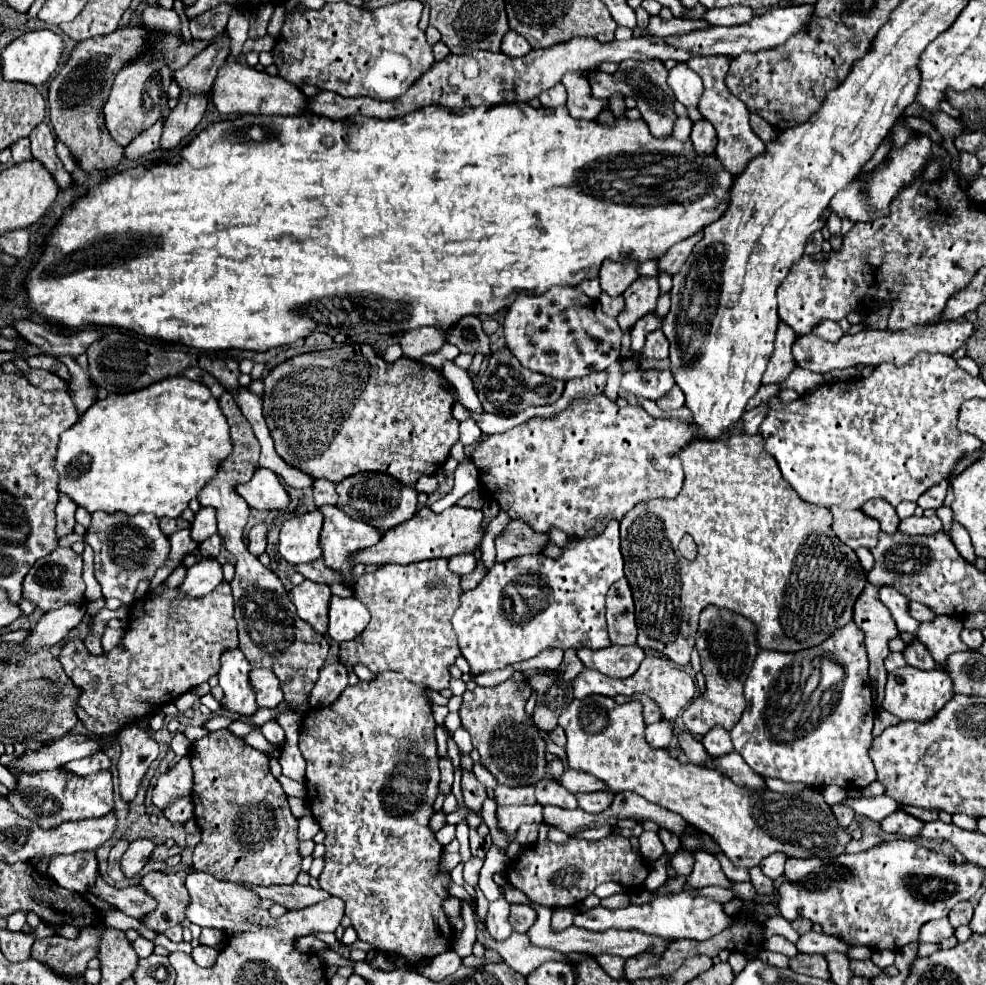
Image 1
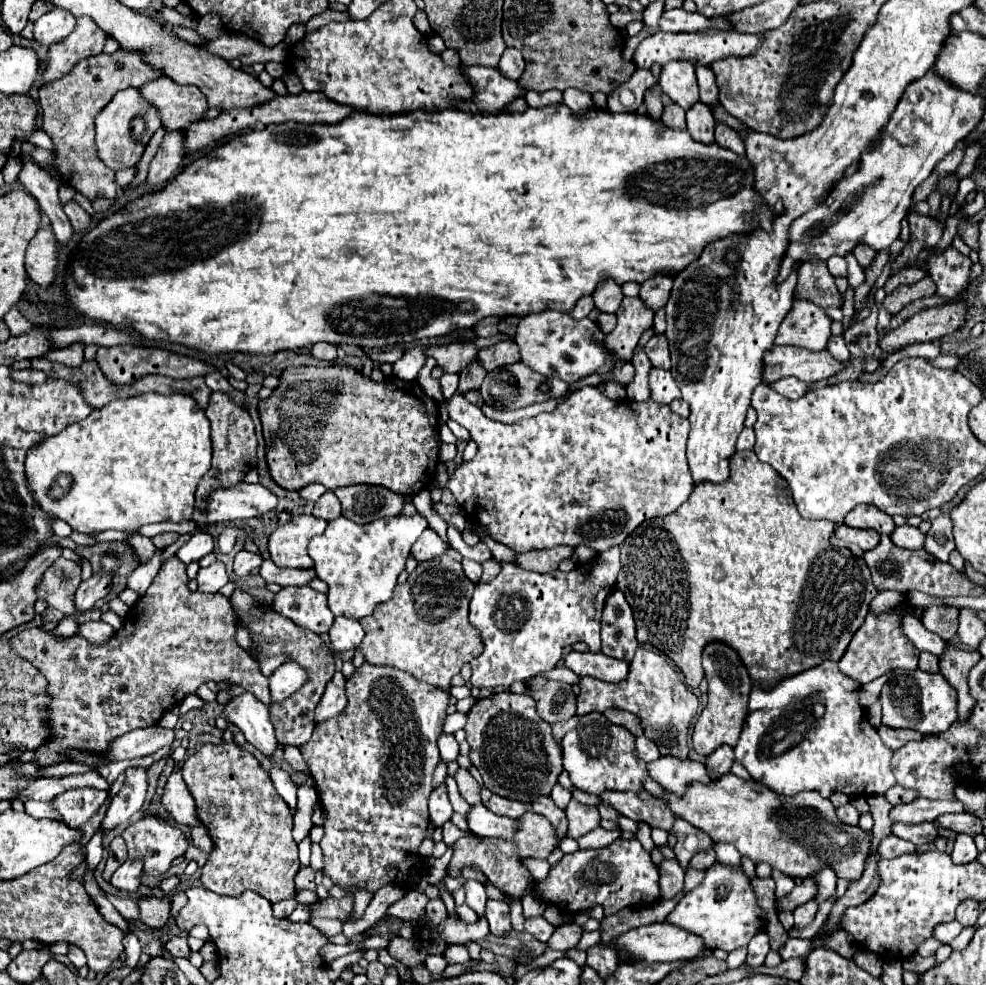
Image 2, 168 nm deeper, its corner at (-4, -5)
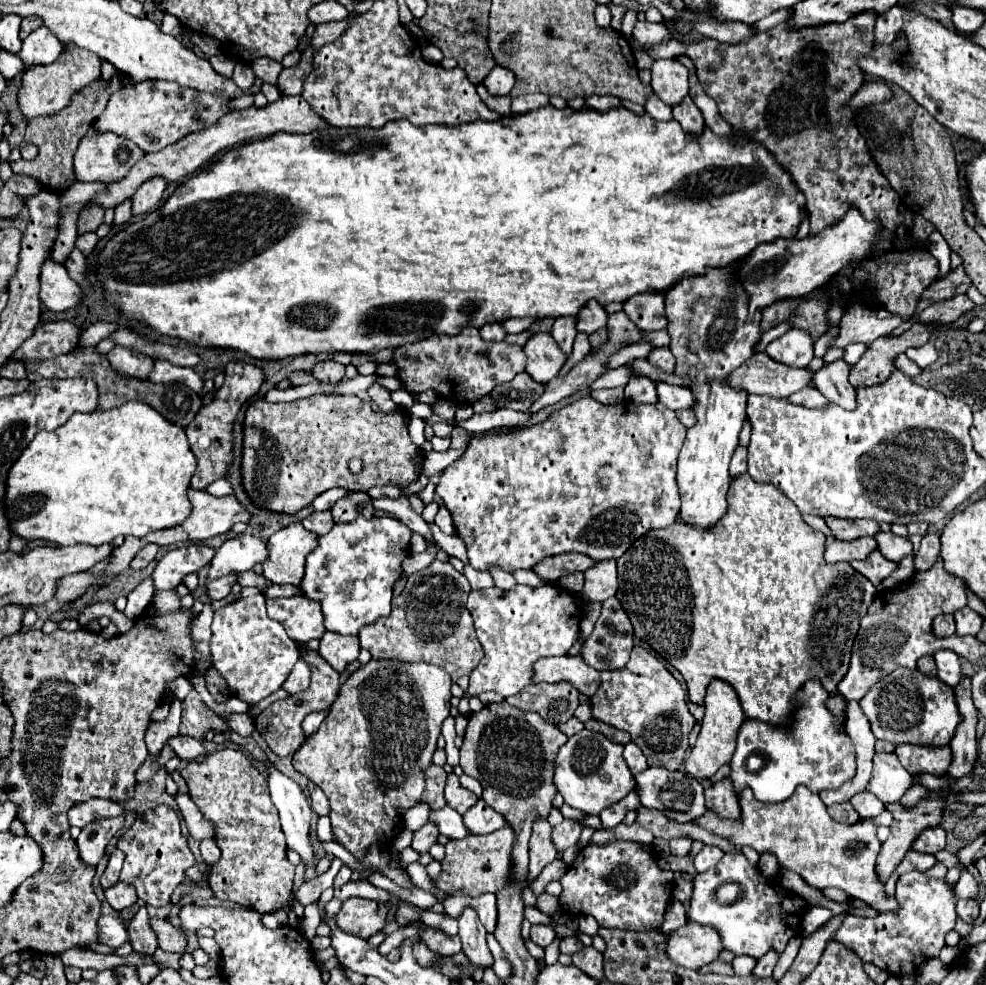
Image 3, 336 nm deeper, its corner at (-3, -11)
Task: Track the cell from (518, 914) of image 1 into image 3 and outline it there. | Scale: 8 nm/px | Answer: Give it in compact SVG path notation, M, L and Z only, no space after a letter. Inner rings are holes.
M532 925L530 939L540 947L548 947L556 939L556 931L552 929L552 925Z

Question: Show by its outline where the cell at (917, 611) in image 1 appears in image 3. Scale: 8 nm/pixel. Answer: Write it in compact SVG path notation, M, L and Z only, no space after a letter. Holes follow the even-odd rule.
M938 615L934 619L934 633L938 637L950 637L954 631L956 631L956 625L954 625L952 615Z

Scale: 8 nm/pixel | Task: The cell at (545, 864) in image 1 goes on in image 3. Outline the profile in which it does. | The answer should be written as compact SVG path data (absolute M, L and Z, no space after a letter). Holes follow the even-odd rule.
M612 841L612 843L588 843L578 853L578 859L568 867L566 875L560 879L562 895L560 907L566 915L592 915L600 927L616 927L626 931L650 931L662 925L672 899L674 873L662 871L658 867L658 855L644 851L638 843L632 841Z

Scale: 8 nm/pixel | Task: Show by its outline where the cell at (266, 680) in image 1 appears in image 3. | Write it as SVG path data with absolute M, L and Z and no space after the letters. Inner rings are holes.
M298 659L298 663L294 665L290 677L286 679L286 683L282 685L290 695L306 691L310 685L310 667L308 663L304 663L304 659Z

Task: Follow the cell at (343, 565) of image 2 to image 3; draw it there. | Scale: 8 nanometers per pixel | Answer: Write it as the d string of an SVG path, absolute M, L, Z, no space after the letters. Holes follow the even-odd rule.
M374 515L372 519L354 519L344 525L334 525L330 533L318 539L318 547L306 557L306 573L300 581L302 595L308 599L316 599L322 607L324 627L338 635L358 635L364 625L376 623L376 619L390 615L392 587L402 575L400 563L408 555L412 531L404 527L398 519L390 515Z

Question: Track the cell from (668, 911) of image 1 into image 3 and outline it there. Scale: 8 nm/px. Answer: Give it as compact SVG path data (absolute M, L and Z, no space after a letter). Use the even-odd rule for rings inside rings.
M740 851L726 853L716 867L698 873L694 881L688 919L702 925L714 925L720 931L724 949L734 951L734 955L760 959L770 949L782 953L786 943L798 935L800 921L810 911L810 905L800 909L794 903L796 893L786 891L778 877L764 877Z

